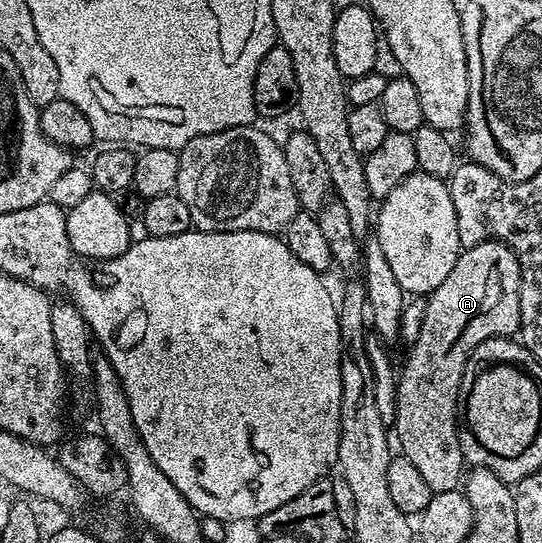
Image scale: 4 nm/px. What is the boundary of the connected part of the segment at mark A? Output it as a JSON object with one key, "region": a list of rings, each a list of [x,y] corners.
{"region":[[[486,241],[484,243],[477,243],[474,247],[464,248],[461,256],[455,261],[455,269],[451,269],[451,273],[447,277],[447,281],[443,281],[443,285],[439,285],[439,289],[432,291],[425,299],[425,316],[423,317],[423,329],[419,329],[419,337],[408,348],[409,356],[405,359],[405,368],[400,368],[399,378],[397,380],[397,408],[395,409],[395,417],[393,423],[397,427],[397,435],[395,431],[395,443],[399,446],[400,454],[407,457],[407,461],[411,461],[411,465],[415,465],[415,469],[419,469],[419,473],[423,477],[423,481],[427,481],[430,492],[438,495],[439,493],[447,493],[448,491],[458,490],[462,486],[463,476],[467,471],[467,464],[465,462],[465,453],[463,444],[459,441],[457,436],[457,398],[461,392],[461,378],[465,372],[465,366],[469,360],[469,355],[479,346],[483,341],[488,339],[495,339],[498,337],[513,337],[518,334],[521,326],[521,314],[519,313],[519,293],[521,292],[521,266],[515,257],[512,247],[505,243],[498,243],[496,241]]]}

